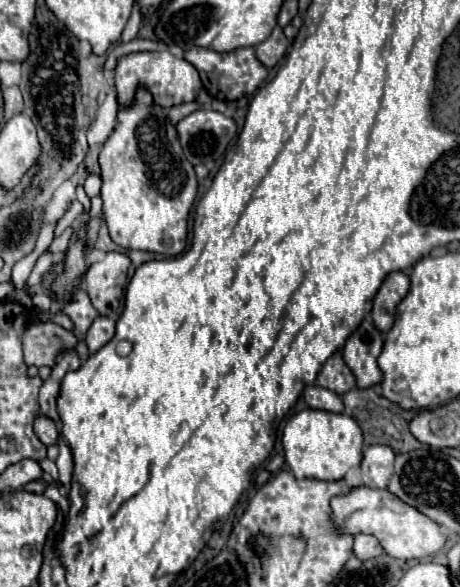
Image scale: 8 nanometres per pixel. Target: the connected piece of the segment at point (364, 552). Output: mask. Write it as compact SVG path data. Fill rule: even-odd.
M368 535L354 537L354 555L356 555L360 561L378 557L378 555L382 555L382 553L384 553L384 549L380 547L380 543L378 543L374 537L368 537Z

